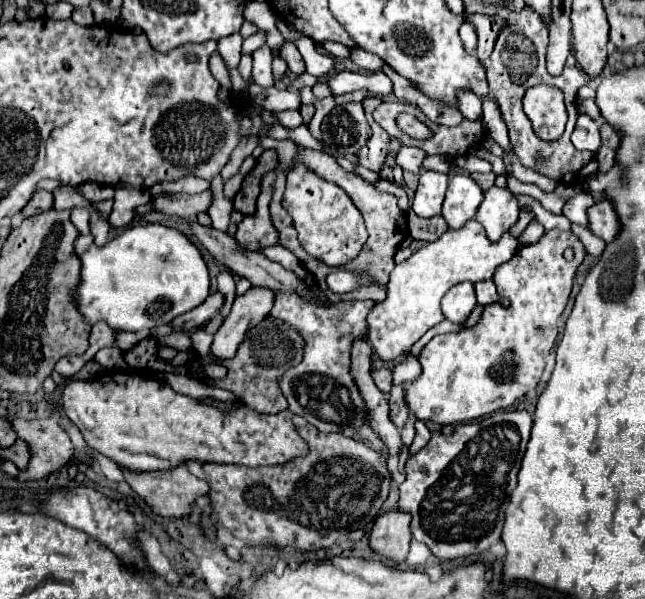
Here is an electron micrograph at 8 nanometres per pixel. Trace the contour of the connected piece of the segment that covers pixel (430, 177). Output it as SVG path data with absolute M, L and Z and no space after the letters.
M422 172L418 188L416 188L416 194L414 194L412 210L420 218L438 216L440 214L440 206L444 202L446 186L448 186L448 176L446 174Z

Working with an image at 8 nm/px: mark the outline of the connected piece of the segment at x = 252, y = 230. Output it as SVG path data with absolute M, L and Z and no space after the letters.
M272 172L264 176L262 192L256 202L256 210L254 214L248 214L242 218L242 222L238 224L236 236L234 236L234 240L242 248L252 250L252 252L262 252L262 248L278 246L278 230L270 222L270 210L268 210L268 204L272 198L272 188L270 188L272 180L274 180Z

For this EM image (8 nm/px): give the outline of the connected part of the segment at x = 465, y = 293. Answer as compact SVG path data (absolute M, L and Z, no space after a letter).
M462 282L442 298L442 312L454 324L464 324L470 312L476 308L476 294L472 282Z

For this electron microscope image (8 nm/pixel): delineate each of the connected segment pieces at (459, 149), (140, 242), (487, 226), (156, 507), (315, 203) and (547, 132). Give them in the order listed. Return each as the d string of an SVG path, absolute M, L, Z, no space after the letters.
M464 118L458 126L452 126L452 128L436 124L436 122L430 122L430 128L432 128L434 136L432 136L432 140L428 144L412 140L412 138L408 138L406 134L402 134L398 130L390 132L390 136L398 138L404 146L420 146L420 148L424 148L428 152L428 156L440 154L440 156L450 156L450 158L456 158L456 156L462 156L462 154L470 152L470 148L478 146L484 140L482 118L478 118L478 120Z
M162 224L132 226L102 248L92 244L80 260L82 290L78 290L78 310L90 324L104 320L116 330L150 330L194 310L210 290L208 268L200 250L184 234Z
M492 186L484 192L484 200L478 206L476 220L484 226L486 238L490 242L498 242L502 234L506 234L518 222L520 206L508 188Z
M186 464L174 466L174 468L170 468L170 470L156 470L156 472L134 472L134 470L128 470L128 468L124 468L124 466L118 466L118 468L122 470L122 474L124 474L126 482L130 484L130 488L132 488L138 496L142 496L156 514L160 514L160 516L164 516L164 518L172 518L172 516L174 516L174 518L180 518L180 516L188 514L188 512L190 512L190 504L192 504L198 496L206 494L206 490L208 490L206 480L200 480L200 478L192 476L192 474L188 472Z
M296 166L288 172L282 206L292 216L304 250L326 266L338 268L348 264L358 256L362 244L368 238L362 214L356 210L348 194L336 184L318 178L304 166Z
M538 84L529 88L523 99L523 109L532 122L534 134L540 140L558 140L566 126L564 94L556 86Z

